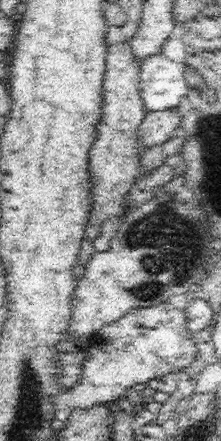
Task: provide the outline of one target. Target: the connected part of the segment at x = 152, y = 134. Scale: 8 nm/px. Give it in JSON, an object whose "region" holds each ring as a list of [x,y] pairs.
{"region":[[[171,109],[147,111],[138,129],[140,144],[145,147],[161,145],[178,133],[181,117]]]}

